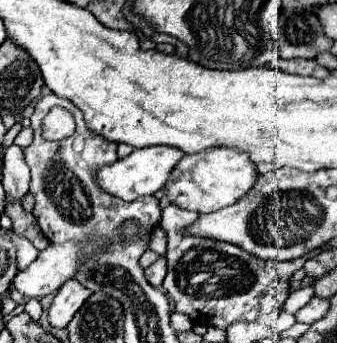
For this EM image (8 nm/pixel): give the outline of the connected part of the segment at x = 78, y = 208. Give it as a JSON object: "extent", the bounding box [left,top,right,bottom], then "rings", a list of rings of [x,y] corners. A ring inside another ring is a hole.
{"extent":[24,94,160,246],"rings":[[[46,94],[38,100],[36,110],[32,114],[32,130],[34,130],[34,142],[24,148],[26,162],[32,170],[32,182],[30,192],[34,194],[34,216],[44,232],[44,236],[50,242],[64,242],[64,240],[88,240],[94,238],[98,242],[104,242],[100,246],[106,246],[106,242],[114,240],[118,242],[120,224],[128,218],[138,220],[144,224],[144,230],[150,230],[160,220],[160,202],[156,196],[142,196],[138,200],[126,202],[120,200],[108,192],[104,192],[96,176],[100,168],[114,164],[118,160],[116,156],[116,144],[104,140],[98,134],[92,134],[84,122],[82,112],[66,98],[60,98],[56,94]],[[62,106],[72,112],[76,118],[76,132],[70,138],[64,140],[44,140],[42,138],[42,118],[48,114],[50,108]]]}

